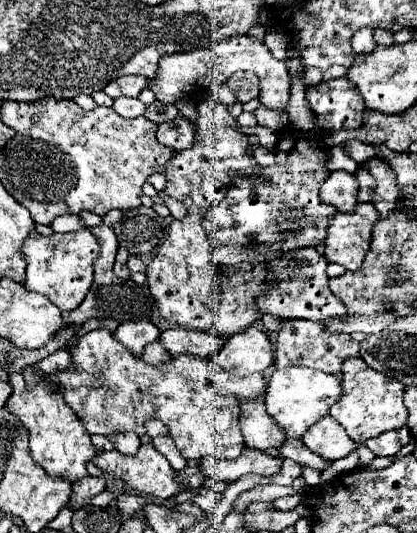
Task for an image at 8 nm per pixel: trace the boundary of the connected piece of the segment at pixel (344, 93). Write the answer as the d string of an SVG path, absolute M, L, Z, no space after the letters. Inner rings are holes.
M331 79L307 89L307 101L323 131L357 129L365 105L349 79Z

